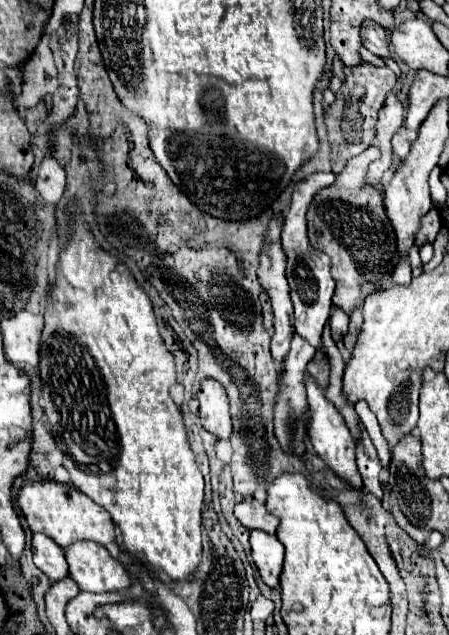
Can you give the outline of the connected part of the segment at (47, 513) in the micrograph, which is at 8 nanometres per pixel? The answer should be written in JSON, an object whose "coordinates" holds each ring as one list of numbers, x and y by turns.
{"coordinates":[[57,480,25,482,19,488,17,504,19,504,29,528,33,532,47,534,61,548,67,548,69,544,79,542,79,540,93,540,99,544,115,542,115,526,113,526,109,512,73,486,61,484]]}

